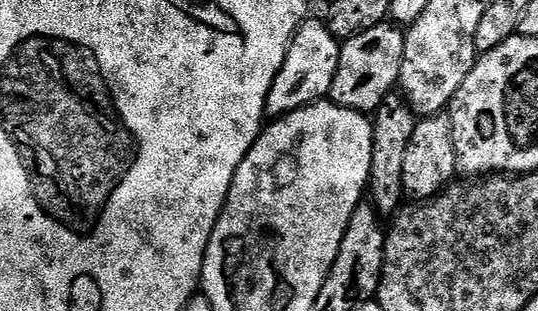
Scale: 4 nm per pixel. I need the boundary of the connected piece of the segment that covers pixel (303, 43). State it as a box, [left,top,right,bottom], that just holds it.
[267,19,341,119]

